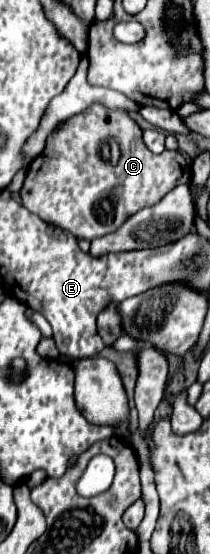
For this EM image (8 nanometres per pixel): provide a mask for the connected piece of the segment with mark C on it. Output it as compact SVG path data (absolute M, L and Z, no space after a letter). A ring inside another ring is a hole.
M102 103L90 105L86 111L70 117L58 129L54 129L40 157L36 157L26 171L26 181L20 191L22 205L34 215L52 225L64 227L78 239L96 239L118 229L130 215L142 207L158 203L178 183L190 181L190 165L178 151L164 151L154 155L142 141L142 129L124 109L108 109Z

